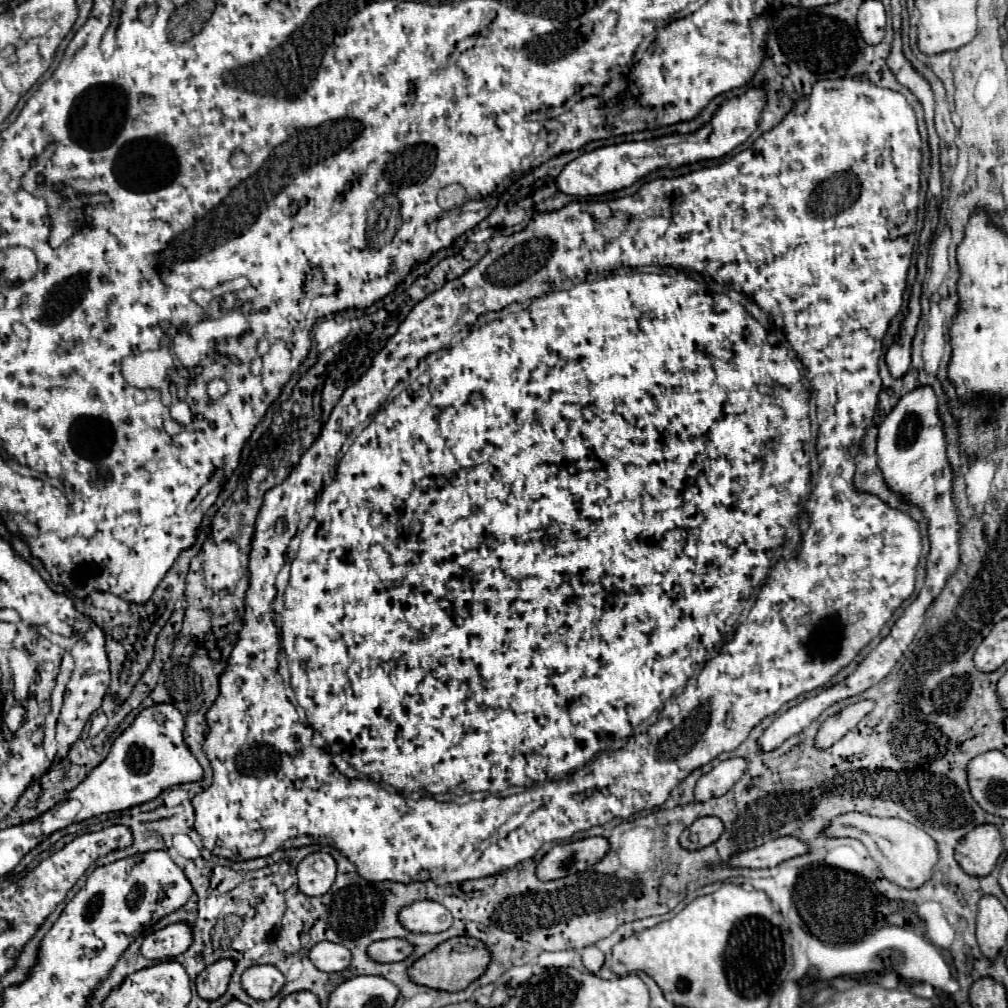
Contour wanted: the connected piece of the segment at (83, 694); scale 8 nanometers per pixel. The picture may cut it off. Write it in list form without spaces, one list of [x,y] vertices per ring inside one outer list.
[[[93,625],[91,631],[75,645],[75,669],[67,683],[61,715],[57,721],[57,743],[59,743],[59,757],[65,759],[69,747],[81,737],[83,725],[91,717],[93,711],[99,709],[101,699],[109,687],[109,661],[105,657],[105,635],[103,631]]]

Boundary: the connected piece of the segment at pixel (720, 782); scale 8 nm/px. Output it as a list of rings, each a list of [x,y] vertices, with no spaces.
[[[741,757],[721,761],[709,773],[705,773],[695,785],[695,801],[709,801],[725,795],[743,775],[747,763]]]

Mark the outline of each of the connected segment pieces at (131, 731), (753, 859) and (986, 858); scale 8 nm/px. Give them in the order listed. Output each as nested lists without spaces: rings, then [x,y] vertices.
[[[161,703],[143,709],[133,725],[115,739],[109,757],[97,765],[89,777],[69,793],[69,799],[83,803],[75,821],[83,821],[109,811],[123,811],[153,801],[163,791],[203,779],[203,767],[185,745],[185,717],[175,705]]]
[[[779,837],[763,843],[757,849],[749,849],[745,853],[735,853],[729,857],[727,867],[751,867],[751,869],[769,869],[787,861],[791,857],[807,853],[807,845],[795,837]]]
[[[985,823],[985,825],[977,825],[977,829],[971,829],[957,843],[955,857],[965,873],[983,877],[993,871],[1001,851],[1003,851],[1003,843],[1001,843],[999,827],[993,823]]]

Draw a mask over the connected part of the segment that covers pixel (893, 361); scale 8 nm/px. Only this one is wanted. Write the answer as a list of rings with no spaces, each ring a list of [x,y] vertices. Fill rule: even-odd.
[[[895,337],[893,345],[887,351],[887,367],[893,377],[903,377],[911,363],[911,341]]]

